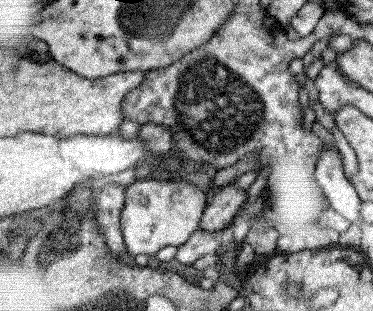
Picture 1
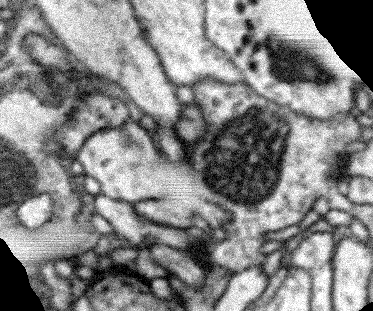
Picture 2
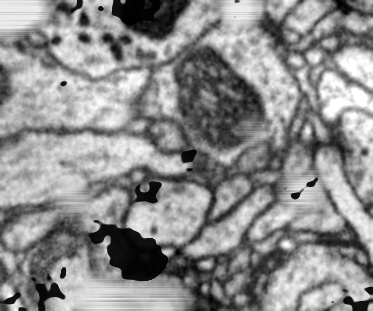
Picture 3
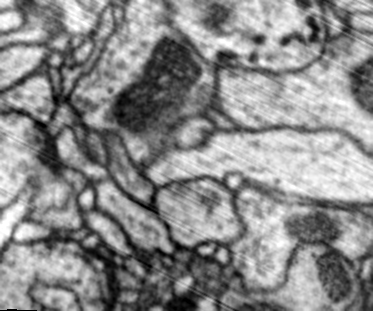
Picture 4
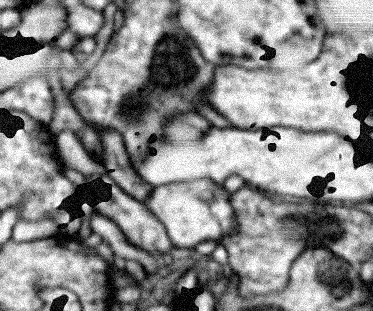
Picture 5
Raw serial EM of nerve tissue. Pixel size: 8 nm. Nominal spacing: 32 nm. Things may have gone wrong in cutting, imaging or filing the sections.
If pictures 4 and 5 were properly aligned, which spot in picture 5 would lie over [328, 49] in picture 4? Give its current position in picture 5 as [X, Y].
[328, 49]

